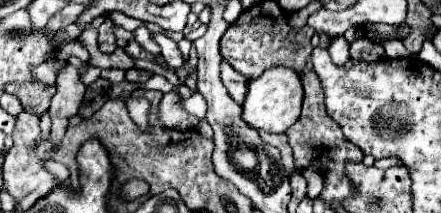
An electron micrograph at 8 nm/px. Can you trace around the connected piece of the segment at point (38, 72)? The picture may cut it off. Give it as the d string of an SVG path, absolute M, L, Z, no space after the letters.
M47 61L47 63L41 63L41 65L31 67L31 75L37 81L43 81L47 85L53 85L55 83L55 69L61 67L61 65L63 65L61 61Z

